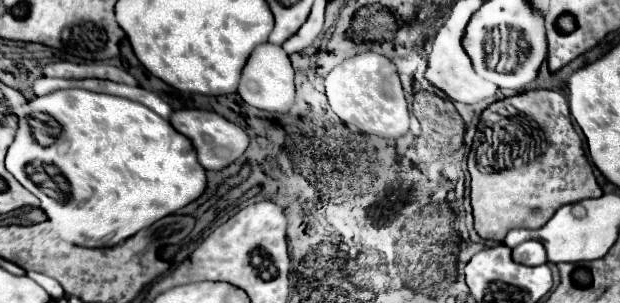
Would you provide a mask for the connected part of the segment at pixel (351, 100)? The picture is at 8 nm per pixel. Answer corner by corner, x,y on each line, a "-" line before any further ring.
363,52
335,66
325,78
333,112
349,126
381,138
399,138
409,130
409,104
405,100
395,64
375,52

